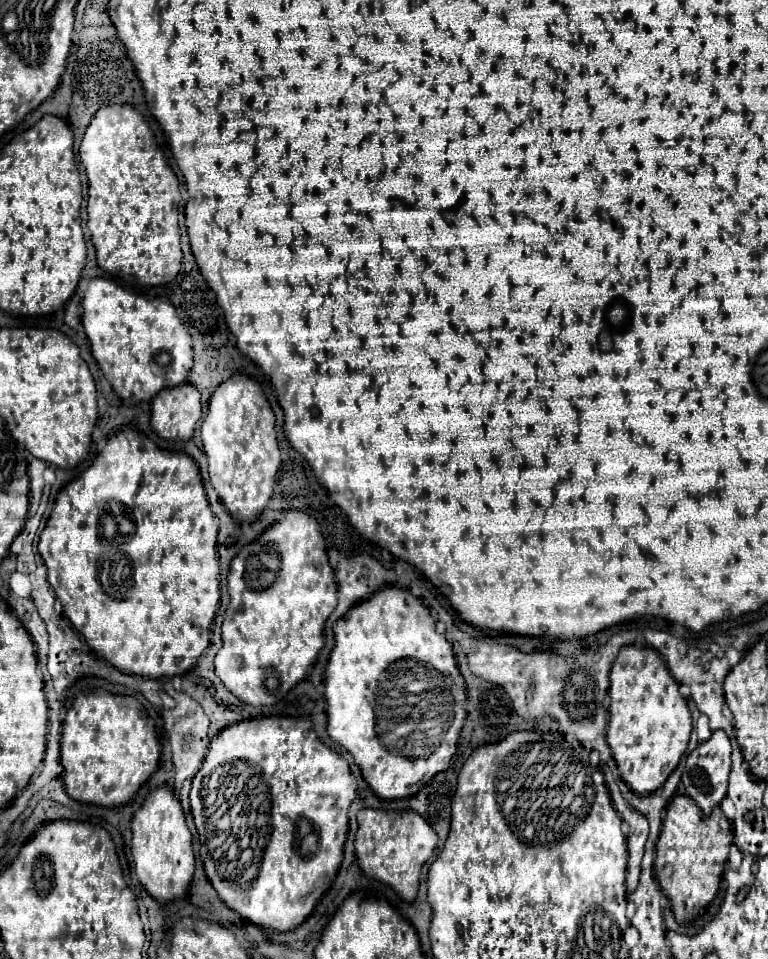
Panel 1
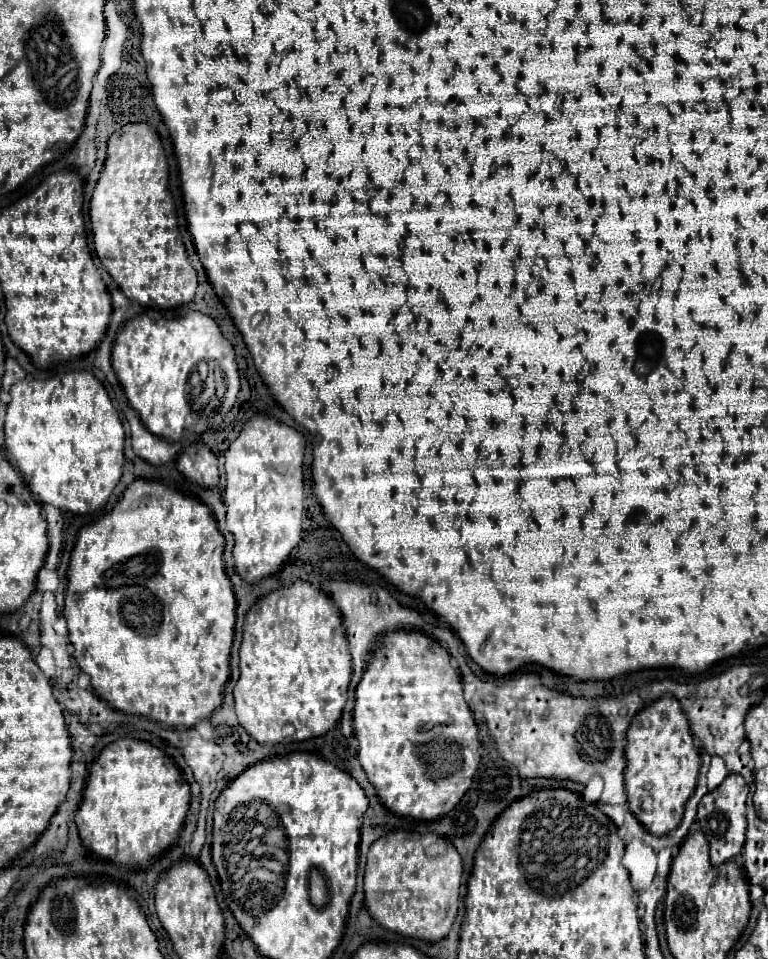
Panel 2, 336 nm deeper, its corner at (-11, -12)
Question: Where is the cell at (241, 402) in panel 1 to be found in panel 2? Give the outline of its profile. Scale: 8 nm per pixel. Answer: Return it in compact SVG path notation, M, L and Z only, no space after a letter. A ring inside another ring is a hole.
M255 415L239 433L235 443L229 445L225 453L225 507L227 507L227 529L235 537L233 559L235 571L247 583L259 583L265 577L275 575L287 561L293 547L299 545L303 529L303 509L305 509L305 483L303 483L303 455L305 455L305 439L303 435L287 427L267 415Z

